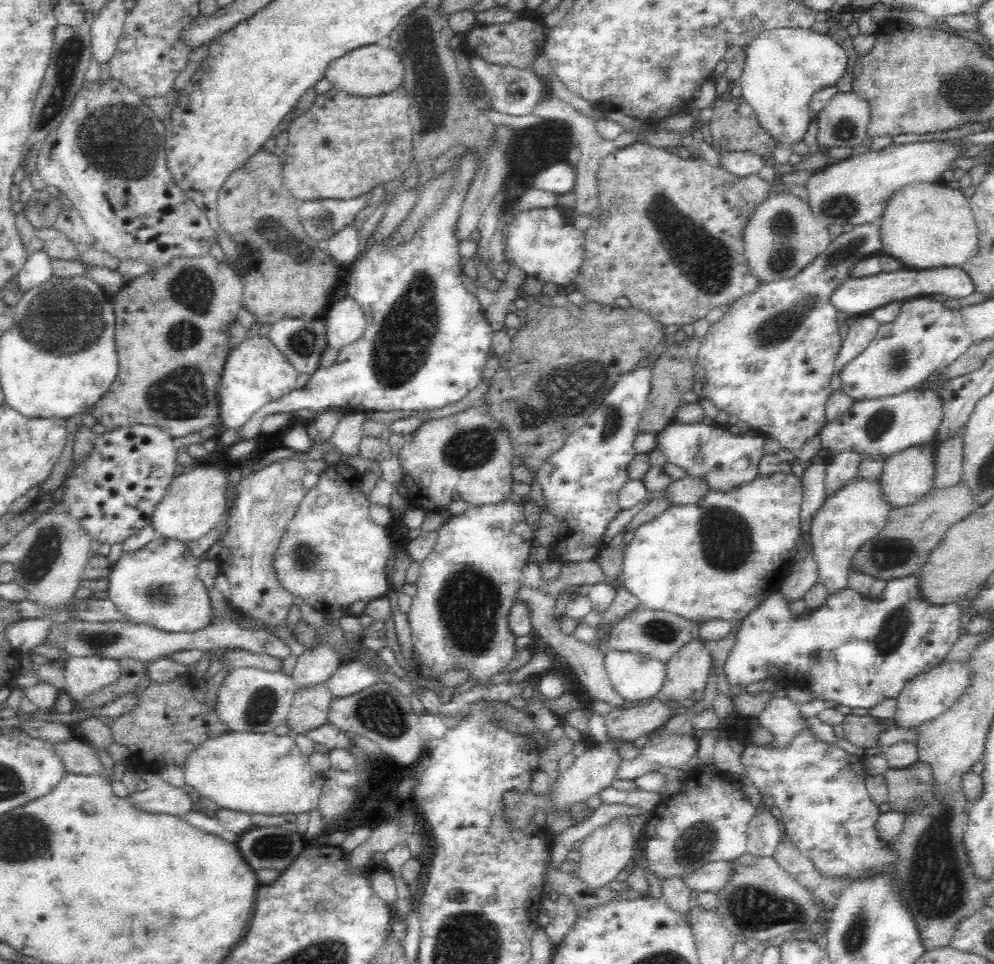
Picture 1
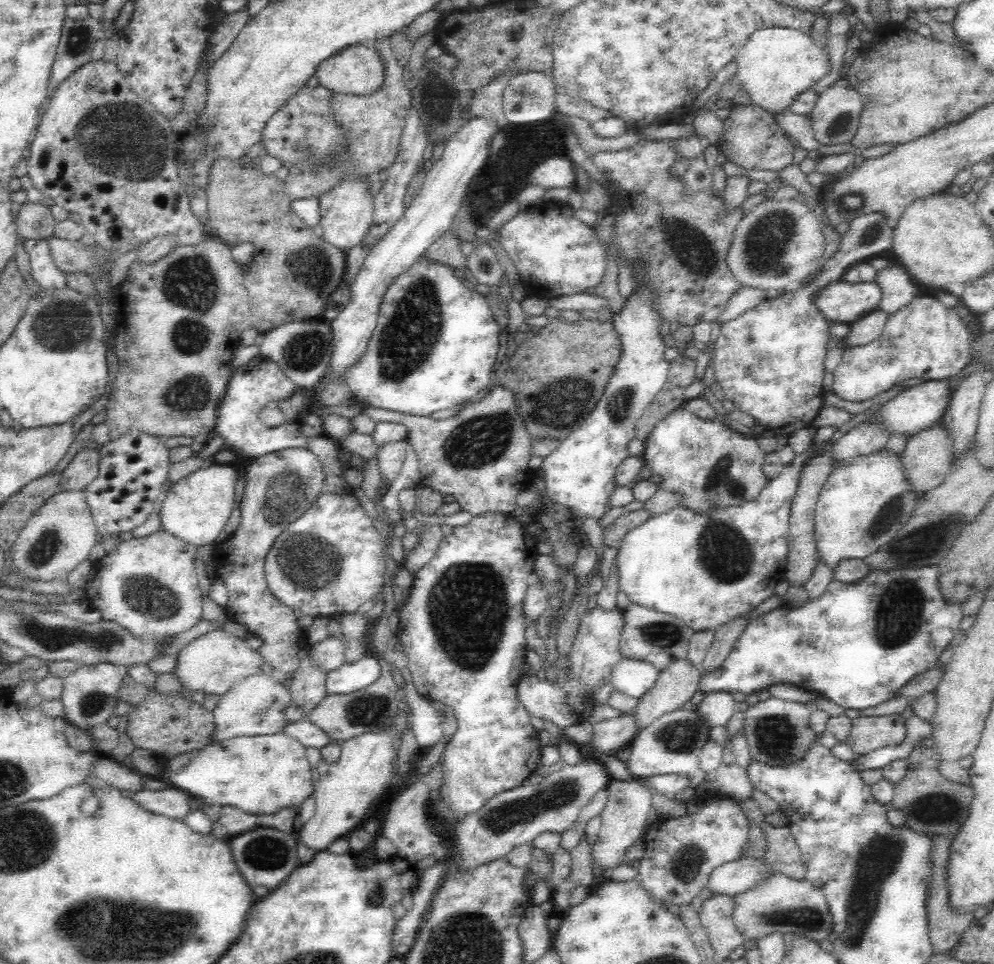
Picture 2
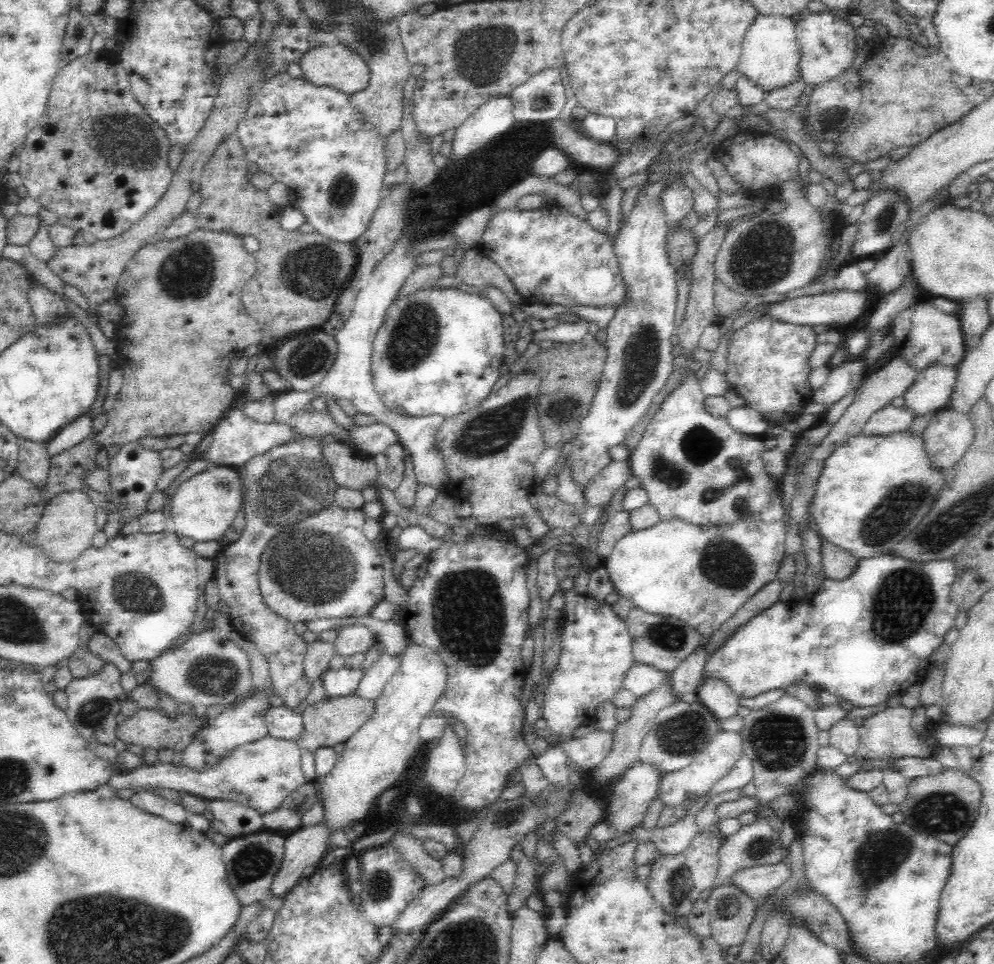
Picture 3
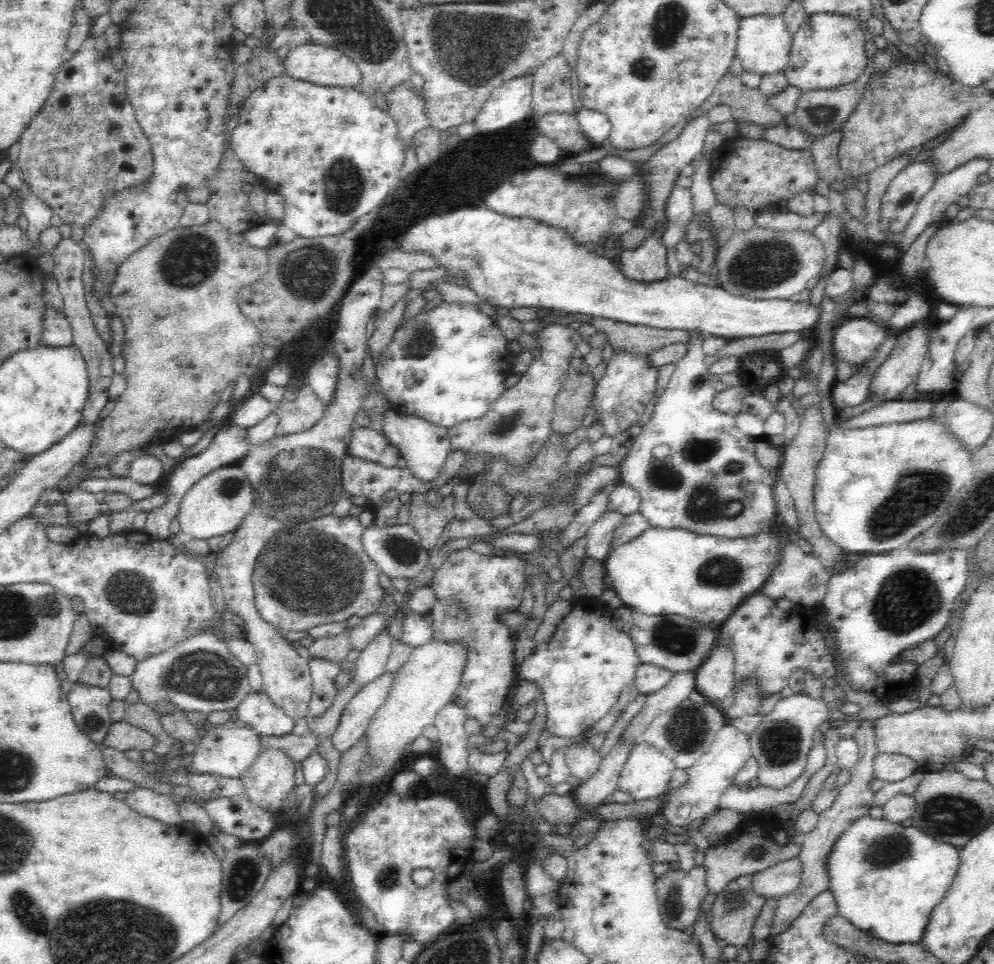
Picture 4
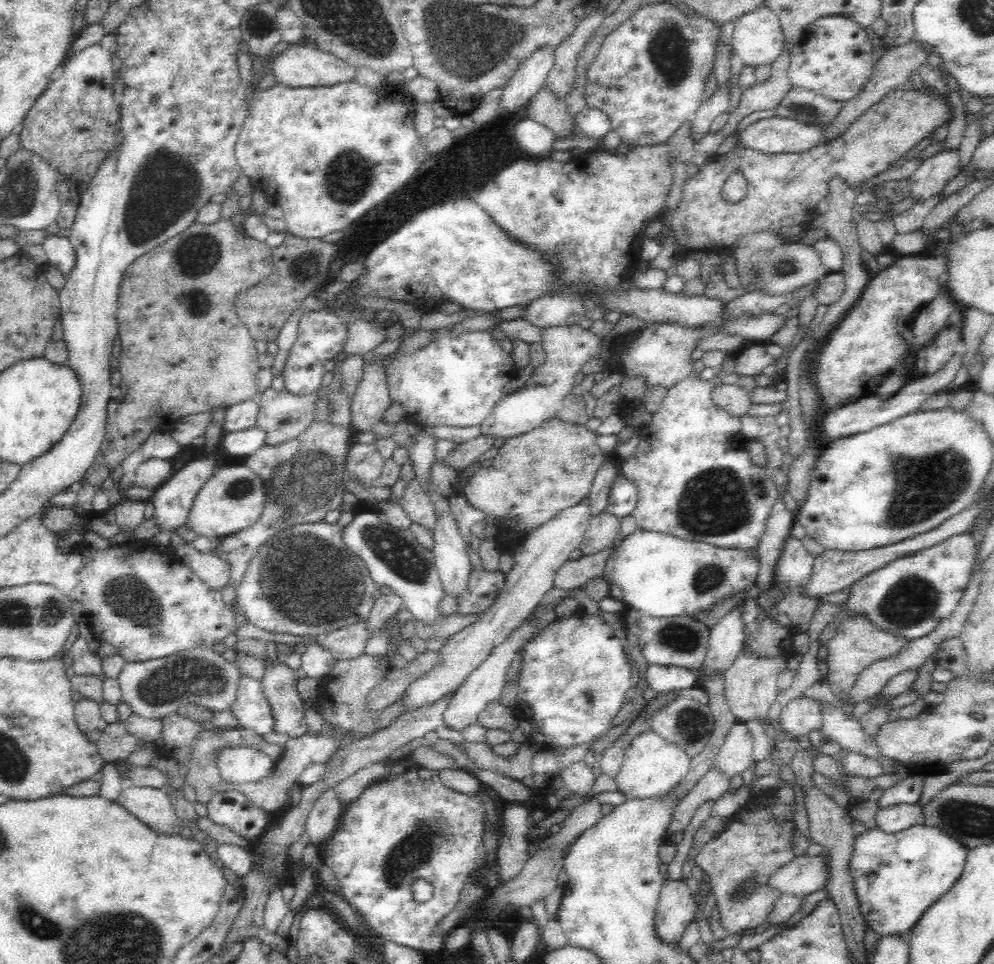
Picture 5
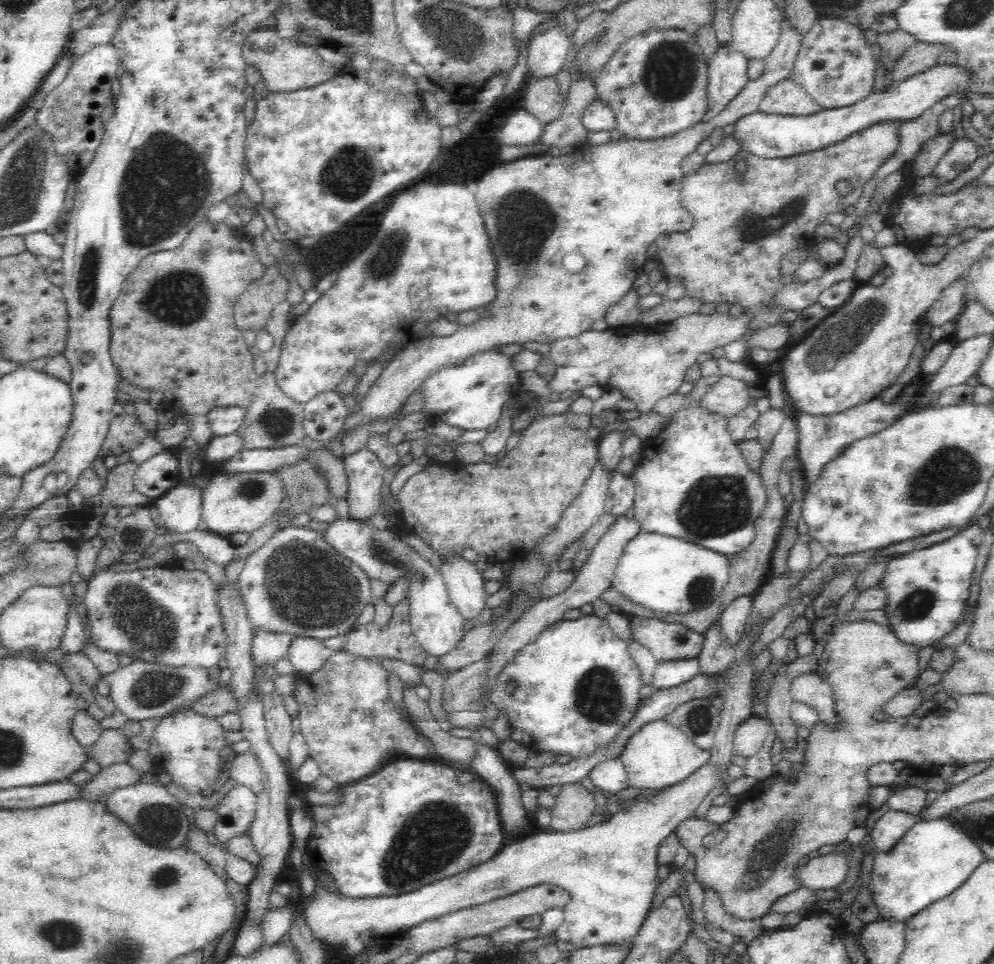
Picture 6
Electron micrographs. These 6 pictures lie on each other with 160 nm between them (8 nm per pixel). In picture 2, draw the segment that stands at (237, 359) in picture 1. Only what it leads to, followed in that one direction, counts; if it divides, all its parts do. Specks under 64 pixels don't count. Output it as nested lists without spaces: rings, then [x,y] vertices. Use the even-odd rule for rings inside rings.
[[[261,355],[254,356],[250,362],[242,366],[234,366],[228,377],[226,392],[219,401],[217,409],[216,432],[226,437],[226,446],[232,447],[244,456],[259,457],[283,450],[284,448],[307,448],[320,460],[325,475],[330,473],[342,476],[346,464],[337,458],[338,444],[326,436],[308,437],[301,430],[301,421],[287,421],[280,426],[268,428],[259,419],[259,412],[267,406],[274,405],[279,400],[287,400],[298,389],[297,384],[282,372],[276,361]]]

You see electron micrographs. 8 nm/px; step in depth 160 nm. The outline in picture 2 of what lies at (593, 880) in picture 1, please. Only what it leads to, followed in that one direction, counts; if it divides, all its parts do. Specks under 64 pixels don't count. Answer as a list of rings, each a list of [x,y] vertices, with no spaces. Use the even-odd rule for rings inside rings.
[[[612,779],[607,791],[608,802],[600,814],[601,827],[596,835],[596,842],[590,847],[591,863],[603,872],[625,863],[628,846],[642,838],[647,827],[648,814],[652,811],[653,798],[653,793],[640,779],[630,782]]]

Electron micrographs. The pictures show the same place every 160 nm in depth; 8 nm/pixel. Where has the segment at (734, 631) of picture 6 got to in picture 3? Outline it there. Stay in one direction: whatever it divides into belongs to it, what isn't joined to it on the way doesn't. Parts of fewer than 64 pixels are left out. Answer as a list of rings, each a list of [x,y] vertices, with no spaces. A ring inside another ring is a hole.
[[[708,680],[696,693],[702,706],[705,706],[718,720],[730,718],[738,712],[738,697],[721,680]]]

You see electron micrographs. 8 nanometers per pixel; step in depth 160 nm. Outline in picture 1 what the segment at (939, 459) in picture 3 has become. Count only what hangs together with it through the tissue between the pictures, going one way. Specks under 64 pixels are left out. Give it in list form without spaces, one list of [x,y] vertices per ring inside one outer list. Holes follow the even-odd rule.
[[[930,444],[930,446],[906,448],[906,450],[902,450],[902,452],[898,452],[898,454],[886,459],[877,480],[883,502],[892,509],[902,508],[918,502],[928,491],[932,490],[934,454],[936,454],[936,449]]]

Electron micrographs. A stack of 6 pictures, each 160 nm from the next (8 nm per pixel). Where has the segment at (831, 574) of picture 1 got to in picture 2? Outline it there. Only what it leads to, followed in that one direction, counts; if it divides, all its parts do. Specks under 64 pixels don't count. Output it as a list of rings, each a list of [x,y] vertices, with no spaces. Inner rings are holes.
[[[878,450],[870,456],[860,456],[850,460],[850,464],[844,468],[833,470],[818,495],[813,518],[814,539],[817,543],[819,560],[829,570],[834,571],[842,560],[863,559],[865,556],[870,556],[870,553],[876,552],[878,547],[888,544],[892,538],[895,538],[900,532],[899,528],[906,524],[917,500],[917,494],[909,490],[904,480],[899,465],[899,454],[887,454],[883,450]]]

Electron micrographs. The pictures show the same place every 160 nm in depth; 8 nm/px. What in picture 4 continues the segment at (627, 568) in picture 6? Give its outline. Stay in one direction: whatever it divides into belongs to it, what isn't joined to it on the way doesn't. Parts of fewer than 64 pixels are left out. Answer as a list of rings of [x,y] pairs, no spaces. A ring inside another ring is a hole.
[[[650,527],[645,532],[642,532],[639,536],[636,536],[630,542],[624,542],[617,547],[614,547],[610,554],[605,558],[604,562],[605,574],[612,578],[612,588],[622,600],[623,604],[630,606],[630,608],[638,609],[645,615],[666,615],[666,614],[676,614],[680,616],[685,616],[706,628],[718,629],[721,624],[724,624],[725,620],[730,618],[734,610],[746,600],[747,596],[756,593],[757,590],[766,582],[769,578],[774,566],[774,557],[778,555],[779,543],[783,535],[779,536],[774,533],[770,533],[769,528],[762,529],[762,532],[758,532],[756,536],[740,538],[723,538],[722,536],[709,536],[708,534],[698,534],[696,532],[691,532],[690,529],[684,528],[660,528],[660,527]]]

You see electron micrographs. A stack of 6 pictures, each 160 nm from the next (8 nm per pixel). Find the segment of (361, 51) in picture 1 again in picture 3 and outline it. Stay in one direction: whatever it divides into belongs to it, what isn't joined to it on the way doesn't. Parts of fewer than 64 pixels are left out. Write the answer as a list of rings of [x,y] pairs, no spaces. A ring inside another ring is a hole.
[[[332,42],[300,60],[303,78],[318,86],[334,87],[351,95],[368,88],[370,67],[361,54],[344,43]]]

